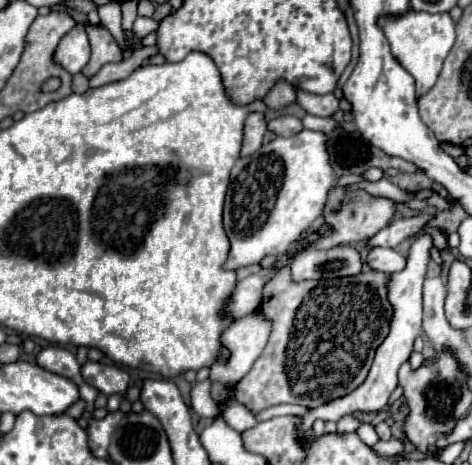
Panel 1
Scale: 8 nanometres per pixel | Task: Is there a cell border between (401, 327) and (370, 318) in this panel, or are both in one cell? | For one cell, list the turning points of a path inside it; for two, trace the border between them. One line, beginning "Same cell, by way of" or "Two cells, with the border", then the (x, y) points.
Two cells, with the border (368, 375), (376, 355), (376, 350), (388, 337), (390, 322), (393, 322), (394, 307), (389, 299), (390, 275)

